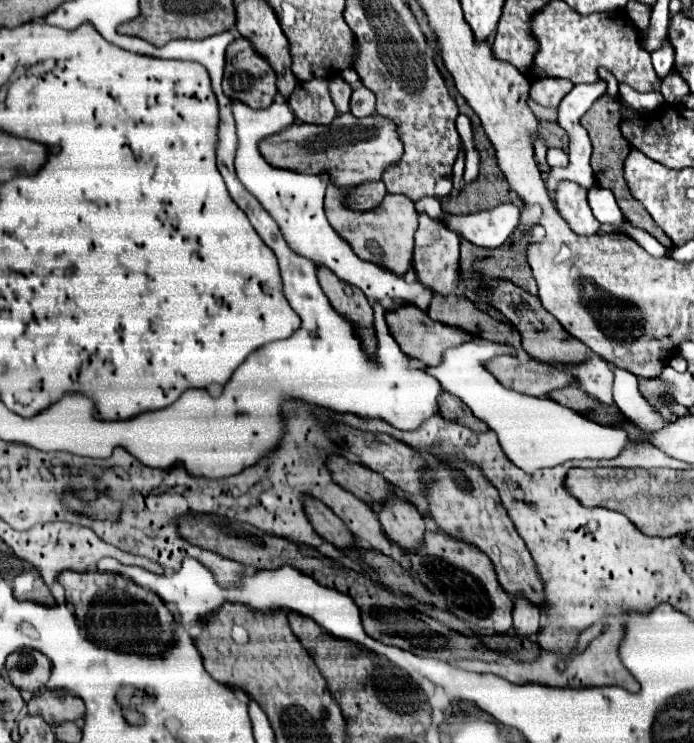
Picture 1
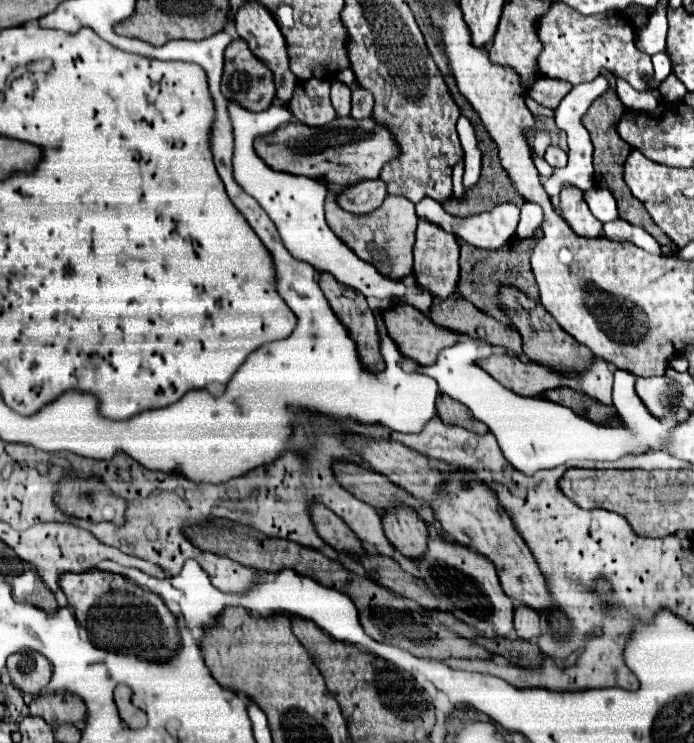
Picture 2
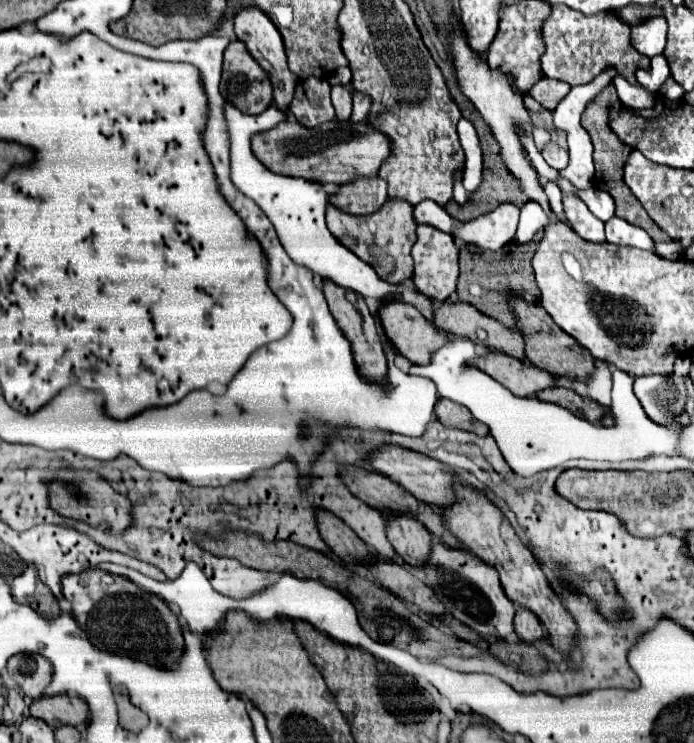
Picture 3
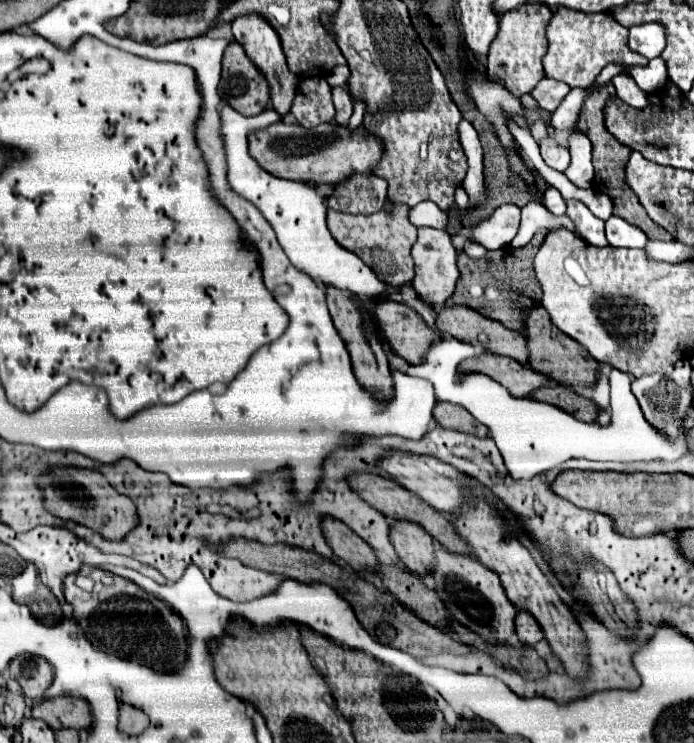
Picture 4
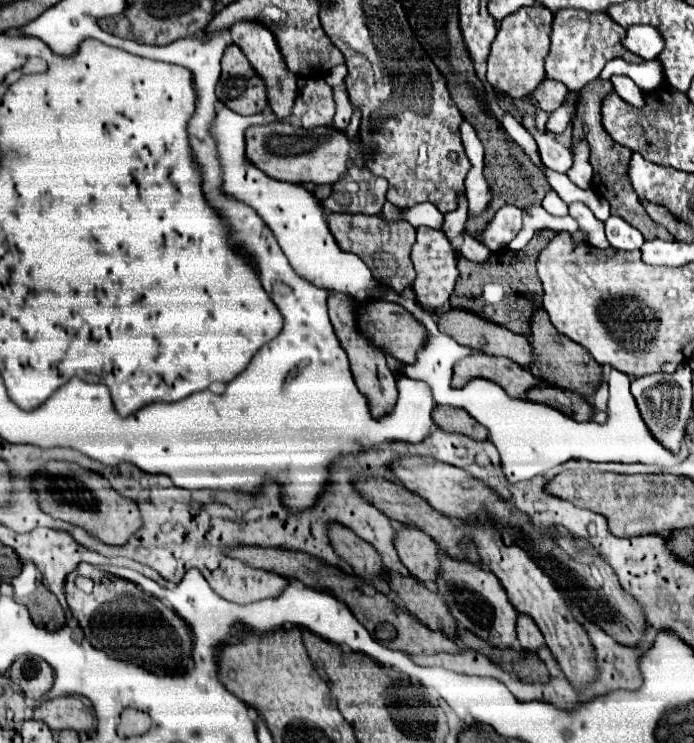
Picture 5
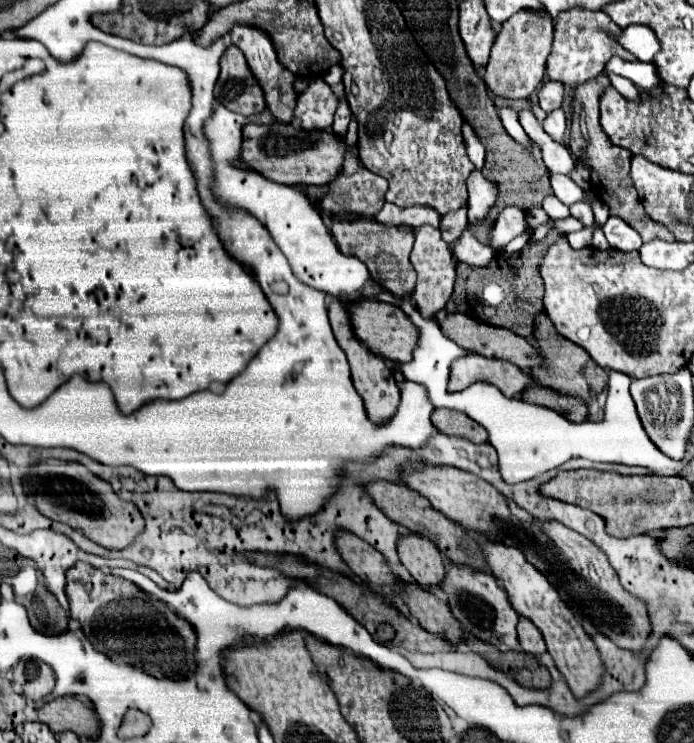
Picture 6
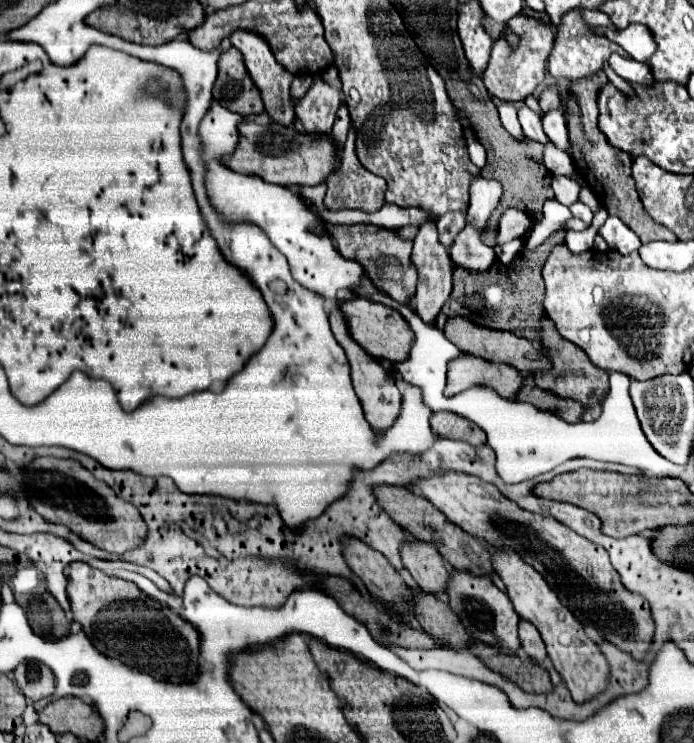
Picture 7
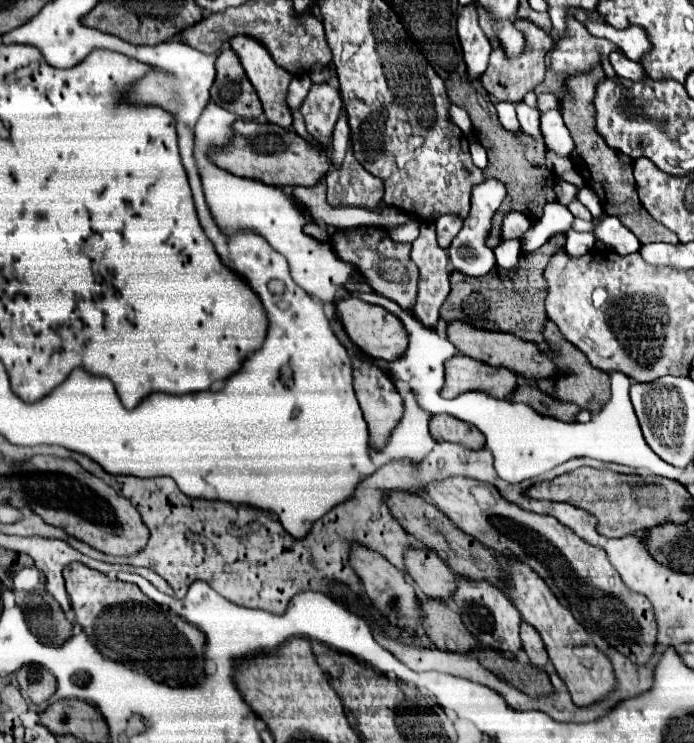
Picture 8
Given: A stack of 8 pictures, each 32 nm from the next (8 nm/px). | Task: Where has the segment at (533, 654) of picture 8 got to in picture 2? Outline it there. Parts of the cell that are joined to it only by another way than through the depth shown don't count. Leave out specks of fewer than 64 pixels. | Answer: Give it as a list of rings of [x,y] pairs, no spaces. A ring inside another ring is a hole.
[[[518,604],[514,610],[514,628],[518,638],[534,640],[542,634],[540,628],[540,614],[534,608],[528,608],[526,604]]]

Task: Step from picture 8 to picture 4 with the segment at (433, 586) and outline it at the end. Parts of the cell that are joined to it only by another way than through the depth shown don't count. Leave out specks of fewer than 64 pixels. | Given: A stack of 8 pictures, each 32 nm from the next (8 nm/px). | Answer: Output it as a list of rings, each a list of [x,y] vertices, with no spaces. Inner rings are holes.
[[[410,520],[394,522],[390,530],[390,542],[408,570],[428,572],[434,566],[436,542],[426,530],[420,530],[420,524]]]

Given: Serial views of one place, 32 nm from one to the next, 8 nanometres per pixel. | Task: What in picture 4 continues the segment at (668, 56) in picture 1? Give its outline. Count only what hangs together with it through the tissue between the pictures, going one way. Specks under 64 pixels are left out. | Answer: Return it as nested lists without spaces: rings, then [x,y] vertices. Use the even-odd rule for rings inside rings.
[[[658,56],[658,58],[652,58],[648,62],[648,66],[640,66],[640,68],[630,68],[630,76],[634,78],[634,82],[646,90],[646,92],[658,92],[666,80],[668,80],[668,72],[666,72],[666,64],[664,60]]]

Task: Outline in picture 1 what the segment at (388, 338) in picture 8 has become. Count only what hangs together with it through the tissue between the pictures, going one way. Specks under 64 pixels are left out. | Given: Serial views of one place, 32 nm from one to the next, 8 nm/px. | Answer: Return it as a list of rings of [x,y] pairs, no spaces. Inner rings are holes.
[[[406,304],[396,312],[388,312],[386,322],[388,322],[388,328],[390,328],[394,340],[400,344],[402,352],[408,354],[410,358],[418,358],[418,360],[426,362],[428,366],[438,366],[448,348],[458,348],[464,342],[478,338],[478,336],[472,336],[472,332],[464,332],[462,328],[452,328],[452,326],[432,320],[424,310],[420,310],[414,304]]]

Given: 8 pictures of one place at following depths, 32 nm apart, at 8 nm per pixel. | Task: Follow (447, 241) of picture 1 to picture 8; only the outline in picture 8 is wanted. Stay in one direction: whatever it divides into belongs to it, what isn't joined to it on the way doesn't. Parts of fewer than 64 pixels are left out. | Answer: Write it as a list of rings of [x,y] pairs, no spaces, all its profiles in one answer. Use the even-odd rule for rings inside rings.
[[[424,222],[420,226],[418,238],[412,244],[412,260],[416,262],[418,270],[420,270],[420,280],[418,280],[418,298],[416,304],[412,308],[414,316],[420,316],[422,324],[428,328],[436,328],[438,322],[438,310],[444,304],[444,300],[448,298],[450,292],[450,272],[448,272],[448,252],[444,248],[440,248],[440,244],[436,242],[436,228],[434,223]]]

